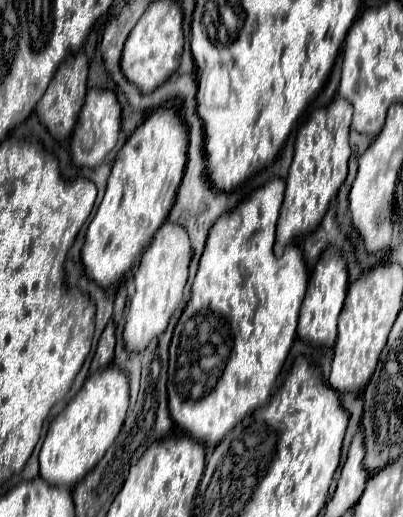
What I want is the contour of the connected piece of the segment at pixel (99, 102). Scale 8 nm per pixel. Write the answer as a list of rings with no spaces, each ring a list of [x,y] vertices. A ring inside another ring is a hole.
[[[90,88],[84,100],[84,106],[80,110],[78,122],[74,126],[72,132],[72,142],[70,142],[70,154],[72,154],[72,162],[76,166],[100,166],[106,158],[106,154],[116,146],[118,140],[118,130],[120,130],[120,104],[114,92],[110,90],[100,90],[100,88]]]

